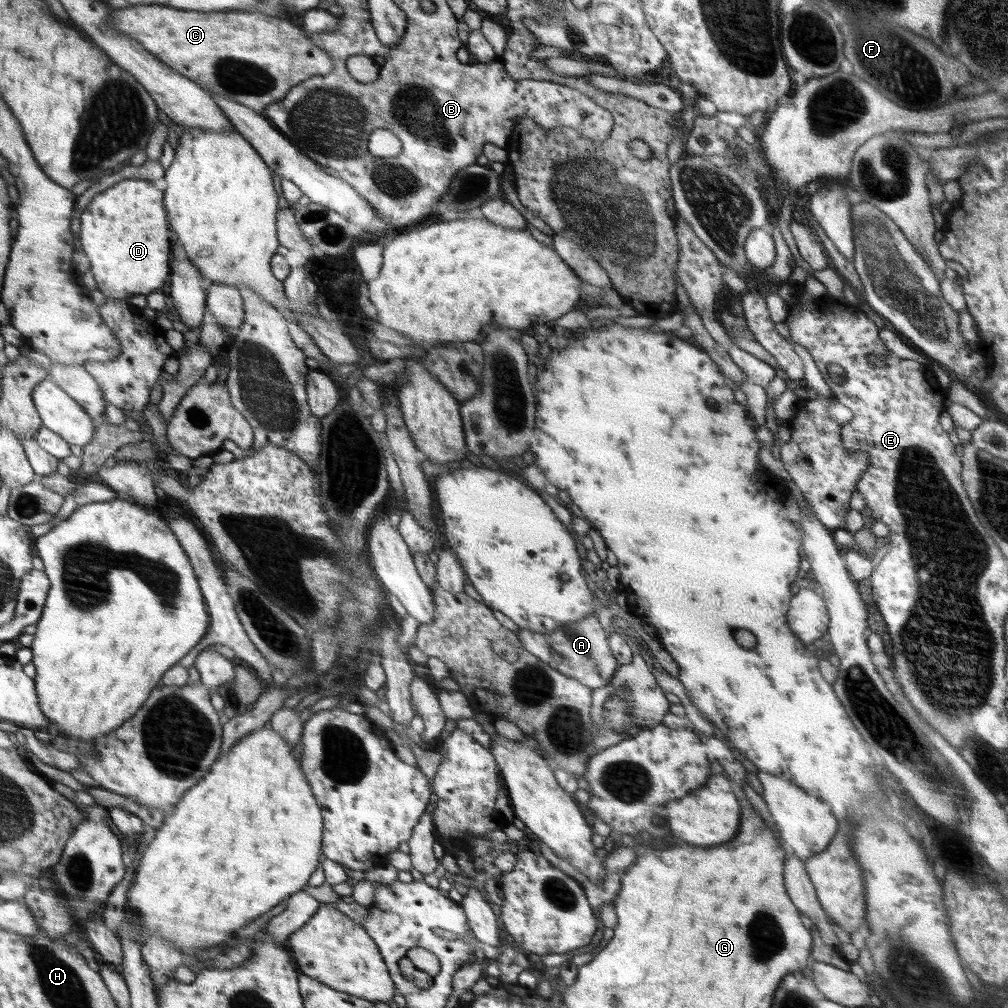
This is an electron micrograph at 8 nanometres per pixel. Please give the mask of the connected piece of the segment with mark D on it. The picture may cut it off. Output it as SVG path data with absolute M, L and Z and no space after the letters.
M124 180L114 188L98 194L81 214L80 243L88 254L90 270L100 292L106 298L126 300L136 294L148 295L160 290L170 274L170 240L168 240L168 220L162 206L162 190L158 190L148 180Z

